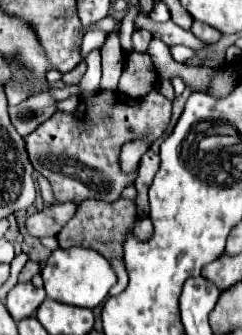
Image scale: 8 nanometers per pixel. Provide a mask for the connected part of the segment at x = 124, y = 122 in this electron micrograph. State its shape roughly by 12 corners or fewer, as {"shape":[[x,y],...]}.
{"shape":[[155,89],[83,93],[25,137],[57,203],[117,201],[121,147],[165,133]]}

